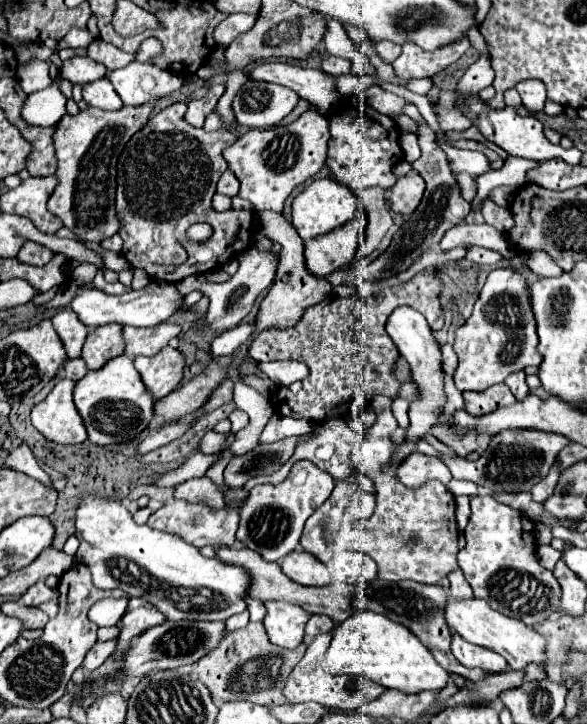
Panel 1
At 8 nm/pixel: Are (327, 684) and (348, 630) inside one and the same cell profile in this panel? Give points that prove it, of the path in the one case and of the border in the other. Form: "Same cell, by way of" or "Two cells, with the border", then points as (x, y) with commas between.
Two cells, with the border (333, 633), (333, 638), (330, 647), (327, 649), (324, 661), (328, 672), (334, 676), (359, 676), (385, 688)

